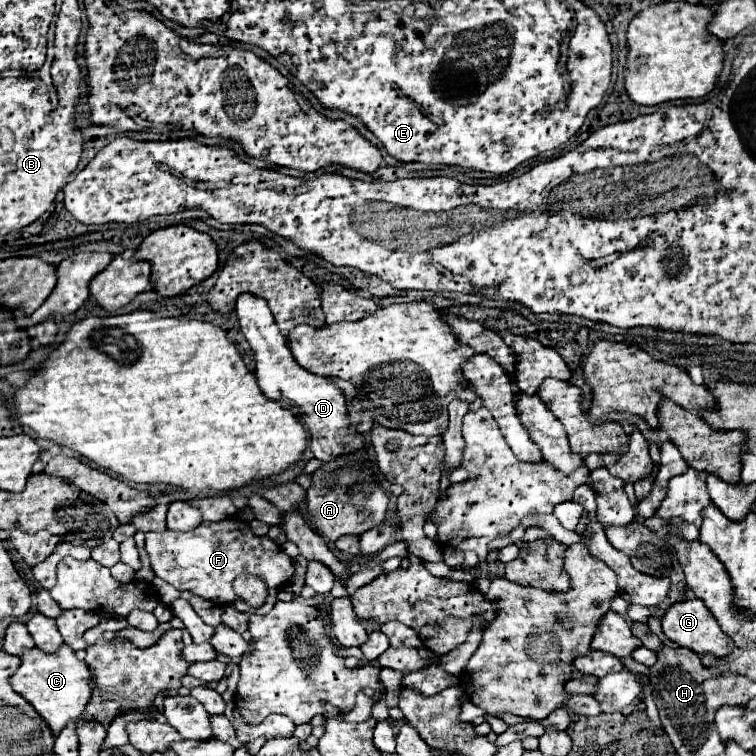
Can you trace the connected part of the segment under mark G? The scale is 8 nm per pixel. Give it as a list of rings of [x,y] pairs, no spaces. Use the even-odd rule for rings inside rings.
[[[699,598],[673,604],[663,616],[663,632],[669,640],[677,642],[683,648],[691,648],[697,654],[713,654],[715,658],[723,658],[733,650],[731,638],[719,628],[715,616],[709,612],[709,608]]]

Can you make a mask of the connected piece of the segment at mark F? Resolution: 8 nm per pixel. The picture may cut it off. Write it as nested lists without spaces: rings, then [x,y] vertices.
[[[229,518],[221,522],[203,522],[203,526],[191,532],[175,532],[175,530],[151,532],[147,534],[145,550],[149,552],[151,568],[159,578],[169,582],[173,588],[189,590],[195,596],[213,602],[215,606],[223,606],[221,602],[225,602],[225,606],[237,602],[231,584],[239,574],[249,572],[261,576],[269,586],[269,596],[265,606],[255,612],[263,616],[275,606],[279,588],[283,588],[295,572],[293,560],[281,550],[281,546],[277,546],[267,536],[263,538],[255,536],[249,524],[239,518]]]

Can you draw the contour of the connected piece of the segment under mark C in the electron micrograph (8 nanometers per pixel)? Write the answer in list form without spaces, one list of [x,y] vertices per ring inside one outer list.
[[[63,644],[55,654],[43,654],[43,652],[39,652],[37,648],[31,648],[31,650],[27,650],[27,654],[23,654],[23,658],[21,658],[21,666],[19,666],[19,670],[11,676],[11,686],[13,686],[13,690],[17,692],[17,694],[21,694],[35,710],[37,710],[37,714],[47,722],[47,726],[51,728],[51,732],[57,736],[61,730],[63,730],[63,726],[67,724],[67,722],[75,722],[79,716],[81,716],[81,712],[85,710],[85,706],[87,706],[87,702],[91,700],[91,686],[87,684],[91,680],[91,672],[89,672],[89,666],[83,662],[83,660],[79,660],[77,656],[75,656],[75,652],[67,646],[67,644]]]

